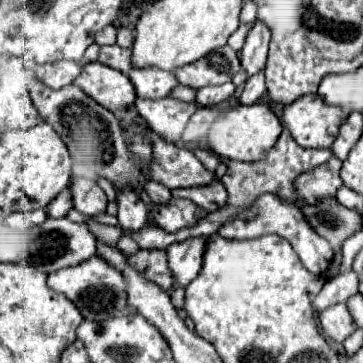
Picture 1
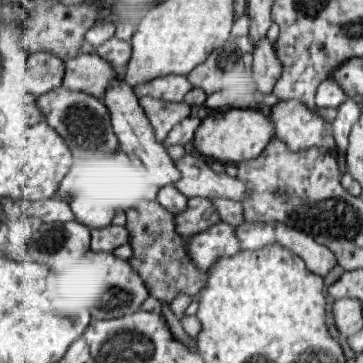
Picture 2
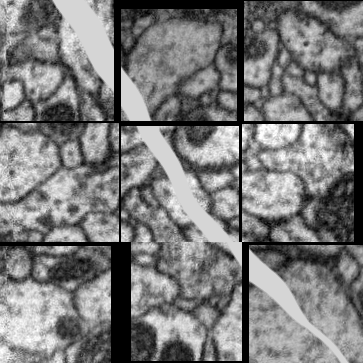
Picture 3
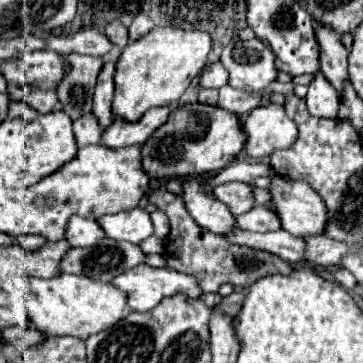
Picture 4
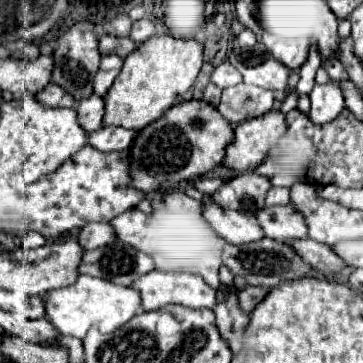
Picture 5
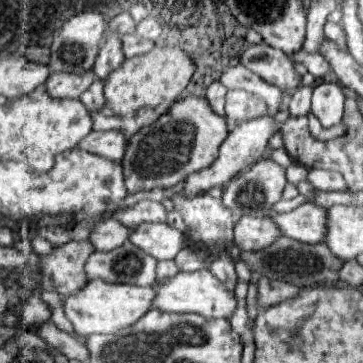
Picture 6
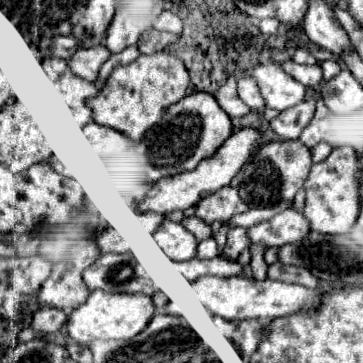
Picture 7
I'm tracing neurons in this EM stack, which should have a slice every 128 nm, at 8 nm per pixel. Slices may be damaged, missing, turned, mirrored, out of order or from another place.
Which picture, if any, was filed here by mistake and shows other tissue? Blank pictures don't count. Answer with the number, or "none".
none

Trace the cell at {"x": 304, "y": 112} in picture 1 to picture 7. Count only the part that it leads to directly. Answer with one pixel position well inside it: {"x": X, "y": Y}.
{"x": 180, "y": 193}

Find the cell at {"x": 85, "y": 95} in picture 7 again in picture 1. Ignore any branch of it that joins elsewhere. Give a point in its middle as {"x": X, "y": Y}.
{"x": 25, "y": 170}

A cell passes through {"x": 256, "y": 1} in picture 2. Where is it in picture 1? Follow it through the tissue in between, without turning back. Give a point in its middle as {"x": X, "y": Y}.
{"x": 254, "y": 56}

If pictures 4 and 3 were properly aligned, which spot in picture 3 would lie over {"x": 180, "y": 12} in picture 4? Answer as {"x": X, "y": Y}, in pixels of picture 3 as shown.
{"x": 183, "y": 13}

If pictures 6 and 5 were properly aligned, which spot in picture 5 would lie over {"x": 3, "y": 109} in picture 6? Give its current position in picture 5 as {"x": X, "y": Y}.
{"x": 3, "y": 109}

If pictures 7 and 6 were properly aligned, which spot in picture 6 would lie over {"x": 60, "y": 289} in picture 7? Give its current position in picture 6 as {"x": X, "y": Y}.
{"x": 71, "y": 280}

